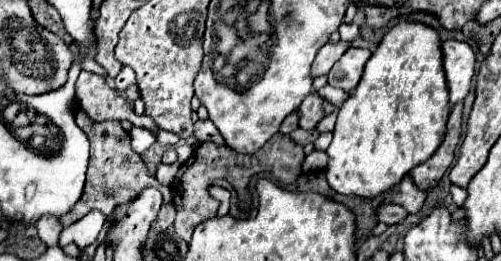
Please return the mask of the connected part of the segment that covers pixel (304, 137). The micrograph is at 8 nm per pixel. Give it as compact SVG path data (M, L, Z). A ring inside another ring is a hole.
M298 128L298 130L294 130L294 132L290 134L290 140L292 140L294 144L300 144L300 146L314 142L316 138L318 138L318 132L316 132L316 130L310 130L310 132L306 132L306 130Z

